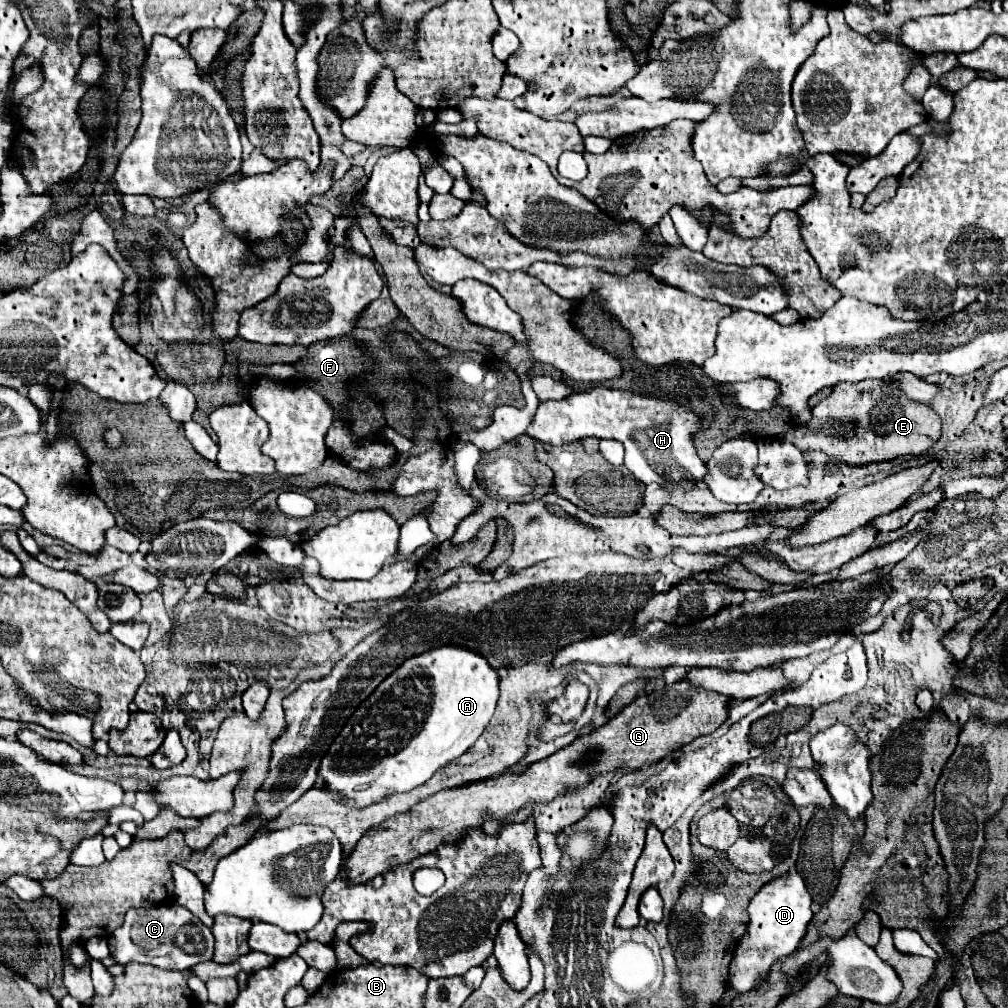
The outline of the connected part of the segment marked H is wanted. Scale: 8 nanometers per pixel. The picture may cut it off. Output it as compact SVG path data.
M593 388L585 394L543 402L525 434L551 446L563 446L587 436L619 440L625 448L625 466L639 482L655 482L669 492L679 492L695 488L707 474L707 466L693 446L693 438L699 430L701 416L695 410L675 406L675 400L625 390Z

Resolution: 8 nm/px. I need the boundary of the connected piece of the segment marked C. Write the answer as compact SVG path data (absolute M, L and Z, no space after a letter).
M177 904L129 910L123 926L117 928L107 938L109 954L113 956L117 964L127 964L135 960L143 964L153 964L161 970L187 970L199 964L201 962L201 930L209 930L209 928L195 916L187 916L187 914L189 912Z

